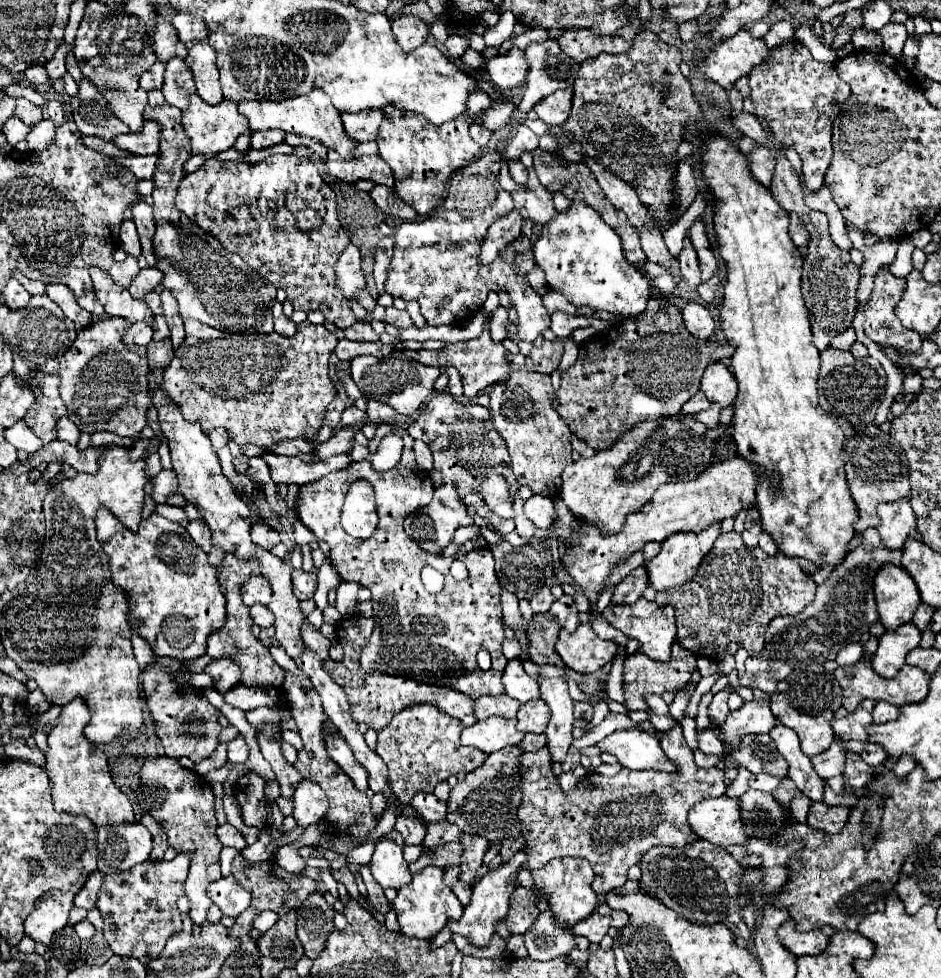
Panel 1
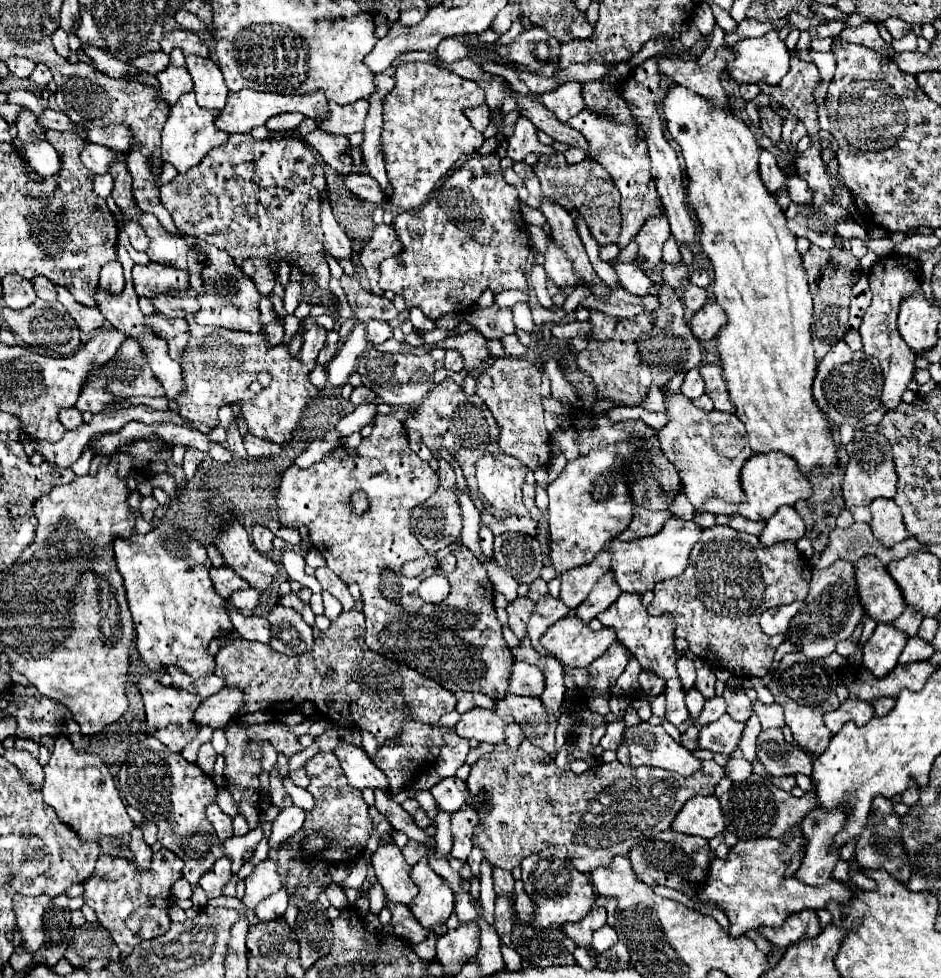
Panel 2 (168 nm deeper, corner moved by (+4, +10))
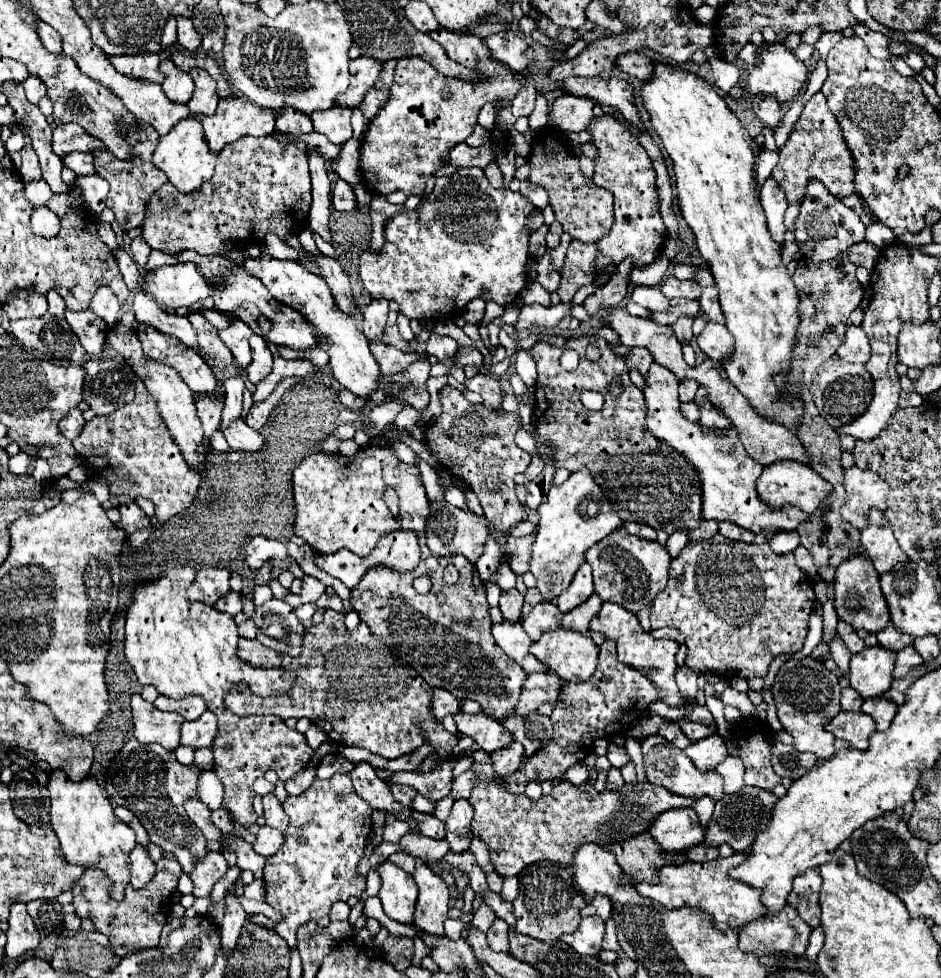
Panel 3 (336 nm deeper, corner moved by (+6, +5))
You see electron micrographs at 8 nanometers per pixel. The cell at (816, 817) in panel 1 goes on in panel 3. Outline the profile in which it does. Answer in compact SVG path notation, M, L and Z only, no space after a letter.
M807 871L807 875L793 879L793 889L787 897L787 903L797 909L797 913L801 915L805 923L809 923L811 927L817 927L821 919L819 889L821 889L823 879L819 877L819 871L813 871L813 873L815 875Z

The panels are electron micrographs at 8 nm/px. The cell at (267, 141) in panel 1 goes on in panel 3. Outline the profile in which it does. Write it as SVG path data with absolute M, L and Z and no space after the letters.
M281 109L281 117L277 117L277 131L301 135L301 133L311 133L313 125L309 115L297 113L295 109Z

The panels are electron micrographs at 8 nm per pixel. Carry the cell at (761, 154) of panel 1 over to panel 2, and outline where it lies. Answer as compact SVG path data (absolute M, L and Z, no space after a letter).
M761 150L761 160L759 160L759 174L763 184L767 186L767 190L775 196L779 190L785 188L787 182L787 174L777 166L777 160L771 152Z

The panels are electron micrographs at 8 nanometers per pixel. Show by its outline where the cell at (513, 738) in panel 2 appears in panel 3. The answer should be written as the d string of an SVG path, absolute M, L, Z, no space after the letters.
M513 741L509 747L491 753L491 763L497 769L497 775L501 777L513 775L519 769L521 759L523 759L523 745L519 741Z

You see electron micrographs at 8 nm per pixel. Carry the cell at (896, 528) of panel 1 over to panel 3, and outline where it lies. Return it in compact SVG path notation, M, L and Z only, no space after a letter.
M879 509L869 511L869 525L861 531L861 545L879 573L887 573L897 563L907 561L907 555L901 551L893 535L889 519Z

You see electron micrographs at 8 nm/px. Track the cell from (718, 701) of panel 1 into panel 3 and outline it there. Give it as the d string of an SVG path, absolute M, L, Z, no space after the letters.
M681 721L681 731L691 739L691 741L699 741L703 737L709 737L711 733L715 733L715 725L705 725L705 723L693 723L693 721Z

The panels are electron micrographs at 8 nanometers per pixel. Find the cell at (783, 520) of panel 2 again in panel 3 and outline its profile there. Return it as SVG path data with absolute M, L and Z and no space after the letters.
M781 531L781 533L757 533L755 535L755 543L763 545L767 543L775 553L783 555L783 553L791 553L799 547L799 535L797 531Z

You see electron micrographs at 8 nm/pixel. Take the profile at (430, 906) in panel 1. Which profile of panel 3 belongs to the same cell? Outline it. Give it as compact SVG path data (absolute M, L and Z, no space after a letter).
M423 859L415 861L413 879L419 887L419 899L415 905L415 925L433 935L443 935L443 923L449 911L449 889Z

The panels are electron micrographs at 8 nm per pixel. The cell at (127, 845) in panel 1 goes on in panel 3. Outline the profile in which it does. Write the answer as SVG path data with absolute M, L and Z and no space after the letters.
M135 845L135 849L131 851L131 885L135 889L145 887L153 873L155 873L155 863L151 861L147 849Z

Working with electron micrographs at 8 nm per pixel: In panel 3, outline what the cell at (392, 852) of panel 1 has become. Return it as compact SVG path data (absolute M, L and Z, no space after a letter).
M385 861L379 865L377 873L381 875L381 891L379 899L383 903L383 911L405 925L413 923L413 911L417 901L417 885L411 877L411 873L405 873L401 867L397 867L391 861Z

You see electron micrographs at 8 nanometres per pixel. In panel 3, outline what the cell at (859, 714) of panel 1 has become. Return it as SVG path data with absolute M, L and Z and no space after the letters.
M841 711L827 723L827 729L837 739L845 739L857 749L867 749L867 739L869 733L875 731L875 721L861 711Z

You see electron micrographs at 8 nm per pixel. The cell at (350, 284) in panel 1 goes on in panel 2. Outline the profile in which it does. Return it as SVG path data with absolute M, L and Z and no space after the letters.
M323 190L323 208L321 208L321 230L323 230L323 246L325 252L333 258L351 258L351 240L343 232L343 228L337 224L331 204L329 204L329 192Z

